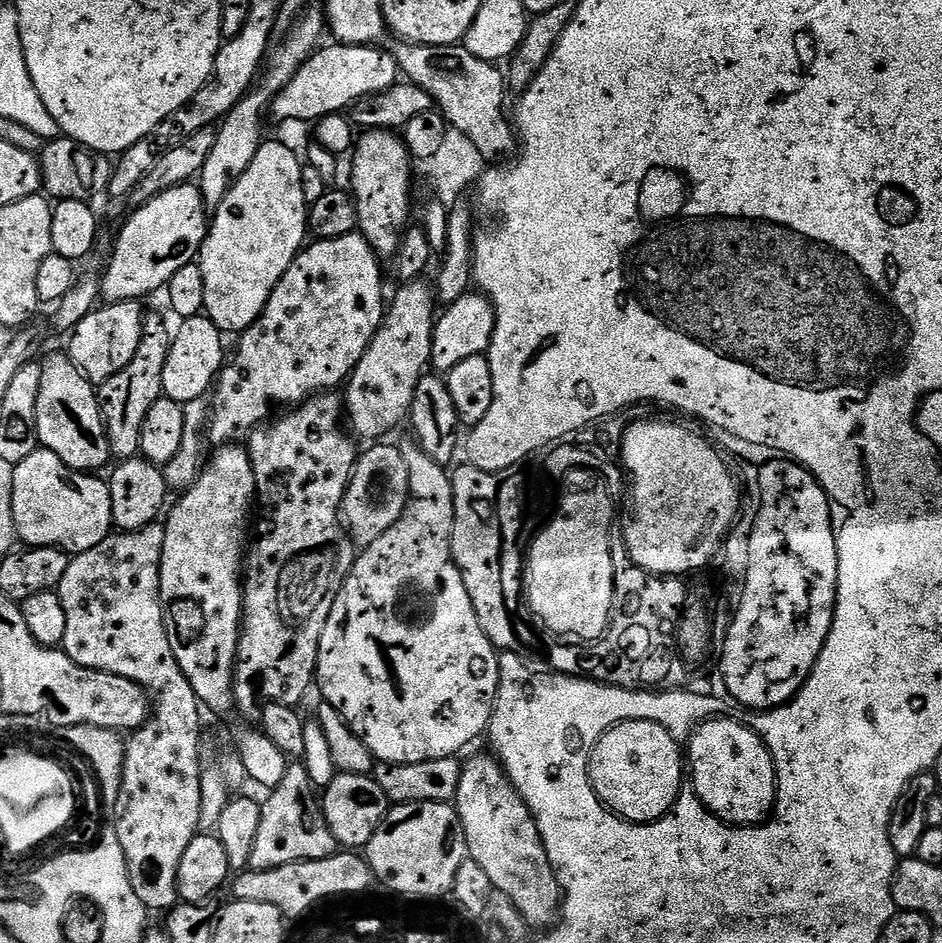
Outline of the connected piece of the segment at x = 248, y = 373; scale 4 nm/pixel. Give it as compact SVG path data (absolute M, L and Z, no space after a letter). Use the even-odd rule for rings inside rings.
M359 234L343 236L342 238L330 238L329 240L316 240L301 248L299 254L294 258L294 262L290 262L286 274L282 274L278 286L274 286L274 290L262 310L262 314L246 331L239 333L238 340L240 340L240 345L237 346L236 353L234 353L233 356L231 353L230 359L225 363L224 367L220 369L220 374L217 376L214 385L214 391L210 396L210 415L206 427L207 439L209 441L212 439L214 442L213 445L228 446L233 442L243 441L240 439L242 439L244 435L245 439L253 430L259 429L261 425L265 423L263 420L266 419L275 408L285 407L284 409L287 409L289 406L299 406L303 404L305 400L317 394L339 389L339 384L341 387L341 385L347 381L353 370L358 366L362 354L366 354L366 350L370 346L374 334L380 329L381 322L384 321L386 292L384 296L384 284L380 281L379 263L381 264L381 261L378 259L372 247L368 245L368 239Z

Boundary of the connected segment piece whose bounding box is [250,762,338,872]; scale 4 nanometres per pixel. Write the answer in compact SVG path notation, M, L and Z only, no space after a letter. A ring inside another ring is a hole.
M300 762L289 763L288 773L282 778L280 785L267 793L268 801L266 799L263 801L262 826L258 826L258 838L254 838L251 871L270 870L295 860L321 860L337 851L338 845L334 834L324 817L317 797L316 800L312 797L312 792L314 793L314 785L307 767Z

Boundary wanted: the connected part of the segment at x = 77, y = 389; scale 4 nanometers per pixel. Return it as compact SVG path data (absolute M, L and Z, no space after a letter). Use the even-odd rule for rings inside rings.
M66 354L47 356L43 357L40 364L42 383L38 389L40 444L58 454L58 458L62 458L62 462L66 462L66 466L70 466L75 472L99 473L99 468L109 467L108 460L113 459L113 454L104 416L100 413L97 389Z

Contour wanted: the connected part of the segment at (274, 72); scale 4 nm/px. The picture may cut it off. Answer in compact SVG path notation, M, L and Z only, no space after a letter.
M309 7L289 27L293 28L285 34L284 41L280 45L275 45L274 51L267 57L258 86L247 92L238 102L238 106L227 112L216 128L214 150L210 150L210 155L206 157L206 166L202 166L198 177L200 193L209 209L219 208L228 191L235 186L236 180L242 178L242 174L246 174L250 162L254 162L254 154L258 154L260 149L260 130L264 124L264 116L266 120L266 113L272 101L276 99L276 93L281 92L292 81L294 74L298 74L298 70L309 60L313 52L317 51L321 43L320 35L325 35L326 32L326 17L319 7L311 8Z

